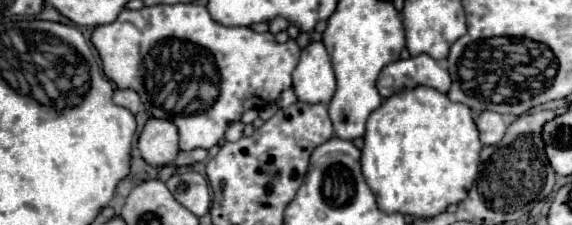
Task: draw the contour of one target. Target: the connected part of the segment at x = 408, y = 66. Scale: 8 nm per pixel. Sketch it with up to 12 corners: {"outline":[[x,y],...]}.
{"outline":[[428,54],[390,62],[376,88],[382,98],[404,86],[448,92],[450,76]]}

